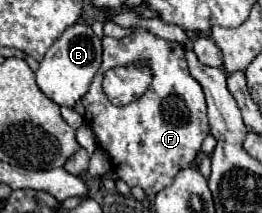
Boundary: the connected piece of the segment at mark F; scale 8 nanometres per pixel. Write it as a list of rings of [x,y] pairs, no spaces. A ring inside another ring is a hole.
[[[143,28],[119,40],[103,36],[103,62],[81,104],[85,106],[85,120],[95,132],[99,146],[113,160],[111,164],[119,178],[131,188],[141,186],[149,196],[167,188],[179,170],[193,166],[201,142],[209,134],[205,96],[187,70],[183,46],[157,38]],[[137,62],[151,70],[153,80],[137,104],[115,106],[103,92],[103,76],[111,68]]]

